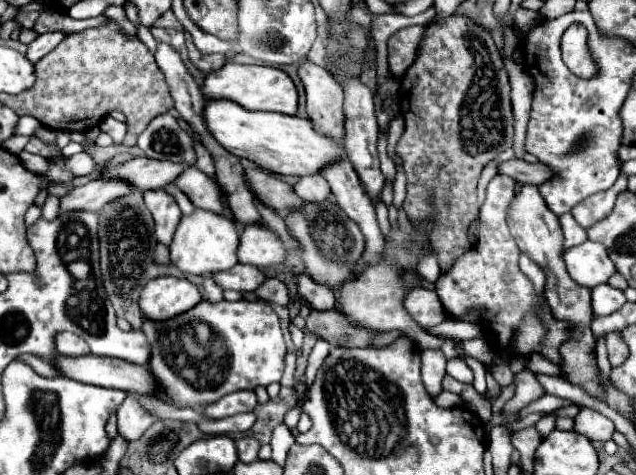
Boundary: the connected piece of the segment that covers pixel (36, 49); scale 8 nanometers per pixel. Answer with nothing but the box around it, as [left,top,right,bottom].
[26,33,66,63]

